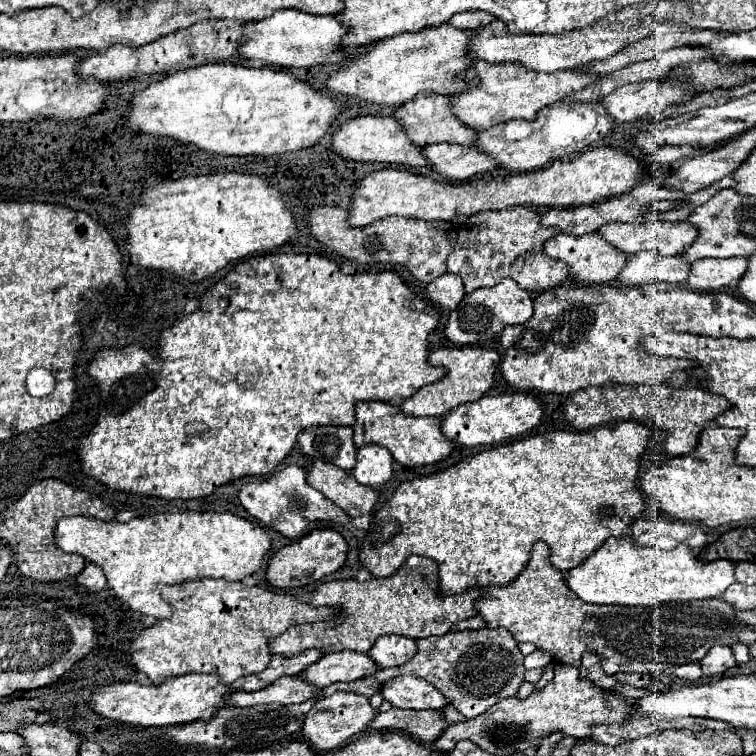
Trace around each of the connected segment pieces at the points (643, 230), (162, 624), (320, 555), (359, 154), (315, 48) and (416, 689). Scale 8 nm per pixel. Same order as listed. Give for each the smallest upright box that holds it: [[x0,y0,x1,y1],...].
[[599,222,697,256],[131,578,333,686],[265,528,347,588],[331,116,427,168],[237,10,347,68],[381,676,447,710]]

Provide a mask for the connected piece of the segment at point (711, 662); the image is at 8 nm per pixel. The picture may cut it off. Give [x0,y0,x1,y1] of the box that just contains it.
[701,644,737,676]

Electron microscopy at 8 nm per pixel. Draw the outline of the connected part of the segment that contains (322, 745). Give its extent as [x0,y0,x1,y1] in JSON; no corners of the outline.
[301,692,377,750]

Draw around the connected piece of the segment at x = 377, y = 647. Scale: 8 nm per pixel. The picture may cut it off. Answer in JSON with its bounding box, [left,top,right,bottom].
[367,634,417,668]

